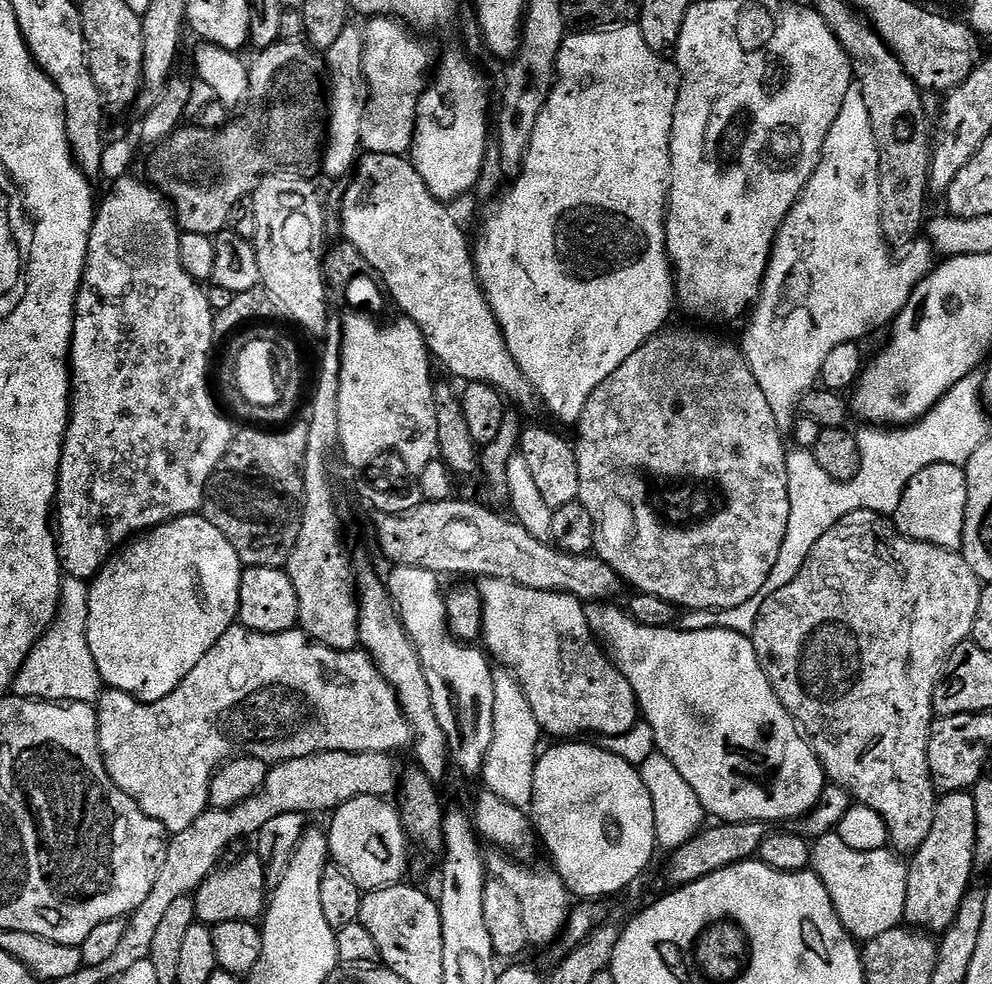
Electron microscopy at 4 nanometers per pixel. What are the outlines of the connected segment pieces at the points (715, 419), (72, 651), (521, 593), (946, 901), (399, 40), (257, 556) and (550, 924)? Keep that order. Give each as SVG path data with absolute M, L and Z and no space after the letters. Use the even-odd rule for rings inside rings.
M669 327L669 328L668 328L668 329L667 329L667 330L662 330L662 331L661 331L661 332L660 332L660 333L658 333L658 335L656 335L656 336L652 336L652 337L651 337L651 338L650 338L650 339L648 339L648 341L646 341L646 343L645 343L645 344L643 344L643 346L642 346L642 347L640 347L640 348L639 348L639 349L638 349L638 350L634 350L634 354L630 354L630 358L626 358L626 362L622 362L622 366L618 366L618 370L614 370L614 374L610 374L610 378L606 378L606 382L602 382L602 386L598 386L598 390L594 390L594 394L590 394L590 398L589 398L589 399L588 399L588 401L587 401L587 402L586 402L586 410L582 410L582 414L581 414L581 415L580 415L580 422L579 422L579 424L577 424L577 425L575 425L575 428L574 428L574 432L576 432L576 440L575 440L575 436L574 436L574 447L575 447L575 449L576 449L576 461L577 461L577 462L578 462L578 482L579 482L579 483L580 483L580 498L579 498L579 501L580 501L580 504L581 504L581 505L582 505L582 506L586 506L586 510L590 510L590 518L594 518L594 542L595 542L595 543L596 543L596 546L595 546L595 549L594 549L594 552L595 552L595 555L597 555L597 556L599 556L599 557L600 557L600 559L602 559L602 560L604 560L604 561L605 561L605 562L606 562L606 563L607 563L607 564L608 564L608 565L610 565L610 566L611 566L611 568L613 568L613 570L615 570L615 572L617 572L617 573L618 573L618 575L620 575L620 578L621 578L621 581L623 581L623 583L624 583L624 584L625 584L625 585L628 585L628 584L633 584L633 586L634 586L634 587L633 587L633 589L635 589L635 591L636 591L636 592L645 592L645 593L646 593L646 594L654 594L654 598L662 598L662 599L663 599L663 600L665 600L665 601L666 601L666 602L668 602L668 603L670 603L670 604L673 604L673 605L675 605L675 606L676 606L676 608L677 608L677 609L680 609L680 610L719 610L719 609L721 609L721 608L737 608L737 607L738 607L738 606L742 606L742 605L743 605L743 604L745 604L745 602L746 602L746 601L747 601L747 600L748 600L748 599L749 599L749 598L751 598L751 597L752 597L752 596L758 596L758 595L760 595L760 591L761 591L761 590L762 590L762 586L766 586L766 578L770 578L770 570L774 570L774 562L778 562L778 554L779 554L779 553L780 553L780 551L781 551L781 550L782 550L782 542L783 542L783 541L784 541L784 539L785 539L785 538L786 538L786 526L787 526L787 525L788 525L788 523L789 523L789 522L790 522L790 490L789 490L789 489L788 489L788 479L787 479L787 478L786 478L786 462L787 462L787 461L788 461L788 454L789 454L789 449L788 449L788 448L787 448L787 447L785 447L785 448L784 448L784 436L785 436L785 433L784 433L784 432L783 432L783 431L782 431L782 430L781 430L781 429L780 429L780 427L779 427L779 426L778 426L778 422L777 422L777 421L776 421L776 419L775 419L775 418L774 418L774 410L770 410L770 402L766 402L766 394L762 394L762 386L758 386L758 378L754 378L754 374L753 374L753 373L752 373L752 371L751 371L751 370L750 370L750 366L749 366L749 365L748 365L748 360L747 360L747 358L746 358L746 357L744 357L744 354L743 354L743 351L741 351L741 349L740 349L740 348L739 348L739 347L737 347L737 345L736 345L736 348L735 348L735 346L734 346L734 345L732 345L732 344L731 344L731 342L730 342L730 341L728 341L728 340L723 340L723 338L722 338L722 337L720 337L720 336L707 336L707 334L706 334L706 333L704 333L704 332L695 332L695 330L694 330L694 329L692 329L692 328L672 328L672 329L671 329L671 328L672 328L672 327ZM643 472L649 472L649 474L650 474L650 475L652 475L652 476L665 476L665 478L666 478L666 479L668 479L668 480L672 480L672 481L668 481L668 482L688 482L688 481L692 481L692 480L696 480L696 481L692 481L692 482L704 482L704 481L700 481L700 480L709 480L709 482L710 482L710 483L712 483L712 484L717 484L717 486L718 486L718 487L720 487L720 488L721 488L721 490L722 490L722 491L724 491L724 504L725 504L725 508L724 508L724 509L722 509L722 510L721 510L721 512L719 512L719 510L716 510L716 511L713 511L713 512L712 512L712 513L711 513L711 515L709 515L709 516L708 516L708 517L707 517L707 518L704 518L704 519L701 519L701 520L700 520L700 521L699 521L699 522L692 522L692 523L689 523L689 524L688 524L688 525L687 525L687 526L673 526L673 525L672 525L672 524L671 524L671 523L668 523L668 522L665 522L665 521L664 521L664 520L663 520L663 519L661 519L661 520L662 520L662 521L660 521L660 520L659 520L659 518L658 518L658 517L656 517L656 512L655 512L655 510L654 510L654 509L652 509L652 508L651 508L651 506L650 506L650 505L648 505L648 484L647 484L647 482L646 482L646 481L644 481L644 476L643 476Z
M64 576L60 586L60 608L48 631L30 650L24 665L16 671L15 695L27 700L50 700L73 704L99 701L102 681L88 641L89 581Z
M490 576L483 577L478 587L484 611L483 647L499 667L514 674L530 702L534 718L538 718L541 729L547 735L549 732L556 736L552 738L584 738L587 732L593 732L601 738L625 736L635 724L641 723L642 713L634 686L626 682L624 675L592 635L584 613L585 601L565 592L536 590L513 580Z
M971 791L945 792L937 799L934 826L926 842L911 853L906 882L904 920L928 934L943 934L958 918L958 906L973 883L974 842L976 841L974 798Z
M378 16L369 19L367 24L364 73L368 78L370 103L362 118L360 146L365 153L404 156L412 150L412 135L416 133L416 107L430 80L432 56L427 46L419 40L421 37L409 25L393 17Z
M304 422L295 424L283 430L237 431L222 462L208 479L202 515L214 526L218 526L222 534L226 534L230 546L234 546L234 550L240 555L241 565L287 565L288 556L298 542L304 502L304 459L308 449L308 425Z
M507 854L492 855L486 860L489 877L509 887L514 893L514 898L518 898L518 906L522 906L522 923L526 926L529 945L552 944L555 940L557 943L561 939L564 925L568 923L570 911L570 893L560 875L548 866L528 868L532 866Z

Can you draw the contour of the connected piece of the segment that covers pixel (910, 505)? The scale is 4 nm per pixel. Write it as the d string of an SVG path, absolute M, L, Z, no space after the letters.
M958 464L926 466L922 474L906 486L902 502L894 513L894 523L906 538L933 544L951 552L960 552L964 546L964 523L968 501L968 473Z

